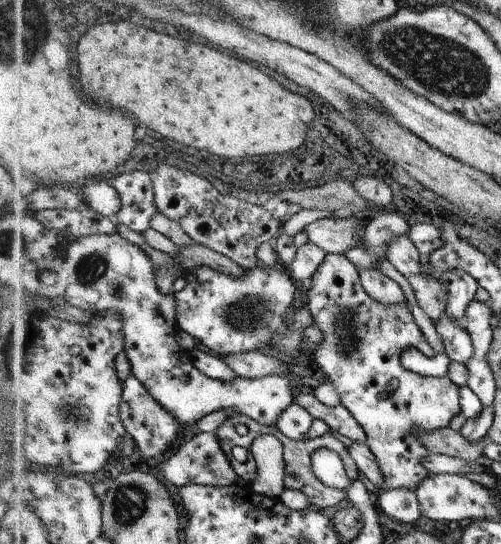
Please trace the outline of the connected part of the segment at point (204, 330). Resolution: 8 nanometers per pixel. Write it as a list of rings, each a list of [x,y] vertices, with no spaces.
[[[278,262],[266,269],[258,267],[259,265],[260,263],[258,263],[254,269],[244,269],[244,271],[246,271],[246,275],[240,275],[240,277],[237,277],[236,275],[228,275],[222,271],[216,271],[216,269],[208,266],[196,267],[196,269],[189,269],[185,271],[184,276],[186,276],[186,279],[189,282],[187,288],[174,293],[176,295],[176,299],[178,299],[178,323],[181,330],[191,333],[205,349],[223,357],[228,357],[228,355],[245,354],[248,353],[248,351],[262,351],[262,349],[267,345],[270,346],[274,341],[274,337],[278,335],[278,329],[280,329],[280,327],[282,327],[282,323],[284,323],[284,321],[282,321],[282,315],[288,311],[288,307],[290,307],[290,303],[292,303],[294,283],[292,283],[292,279],[290,279],[290,277],[288,277],[280,267],[278,267]]]

